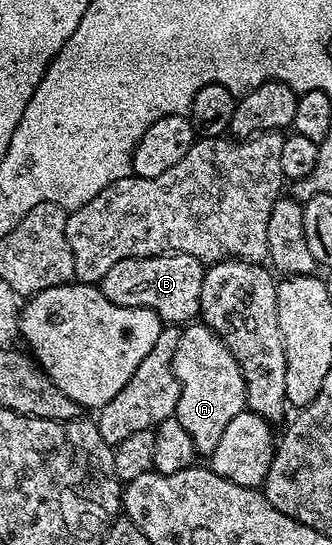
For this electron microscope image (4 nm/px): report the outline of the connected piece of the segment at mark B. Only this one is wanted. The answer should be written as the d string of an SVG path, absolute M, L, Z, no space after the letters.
M156 254L154 258L124 258L100 280L101 291L111 304L142 306L154 310L165 324L189 324L200 315L206 267L195 256Z

